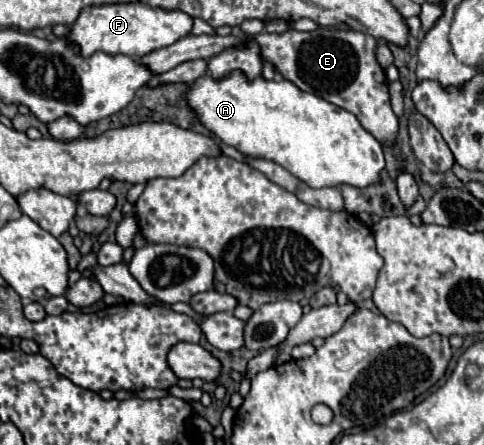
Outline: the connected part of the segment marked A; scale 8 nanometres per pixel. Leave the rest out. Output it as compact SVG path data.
M230 71L222 79L198 77L184 93L196 119L222 143L236 147L246 157L268 159L282 165L310 187L354 185L368 187L378 181L384 169L384 153L360 121L324 101L318 95L300 91L292 81L248 79L242 71Z

